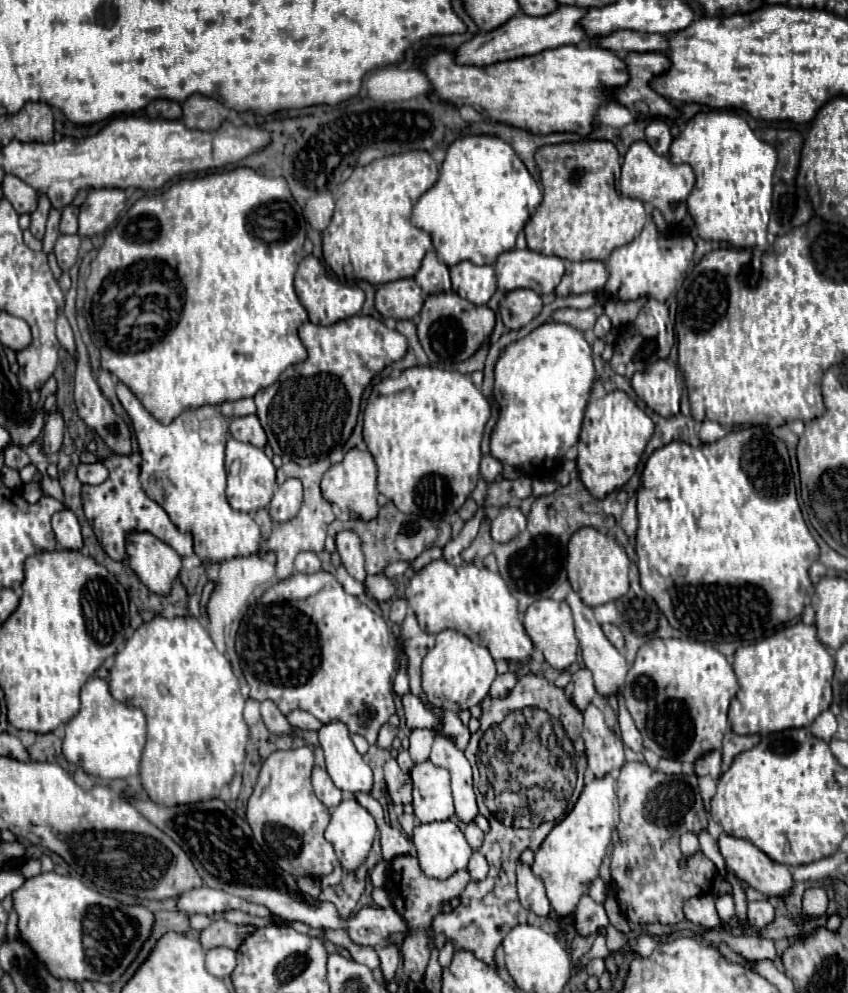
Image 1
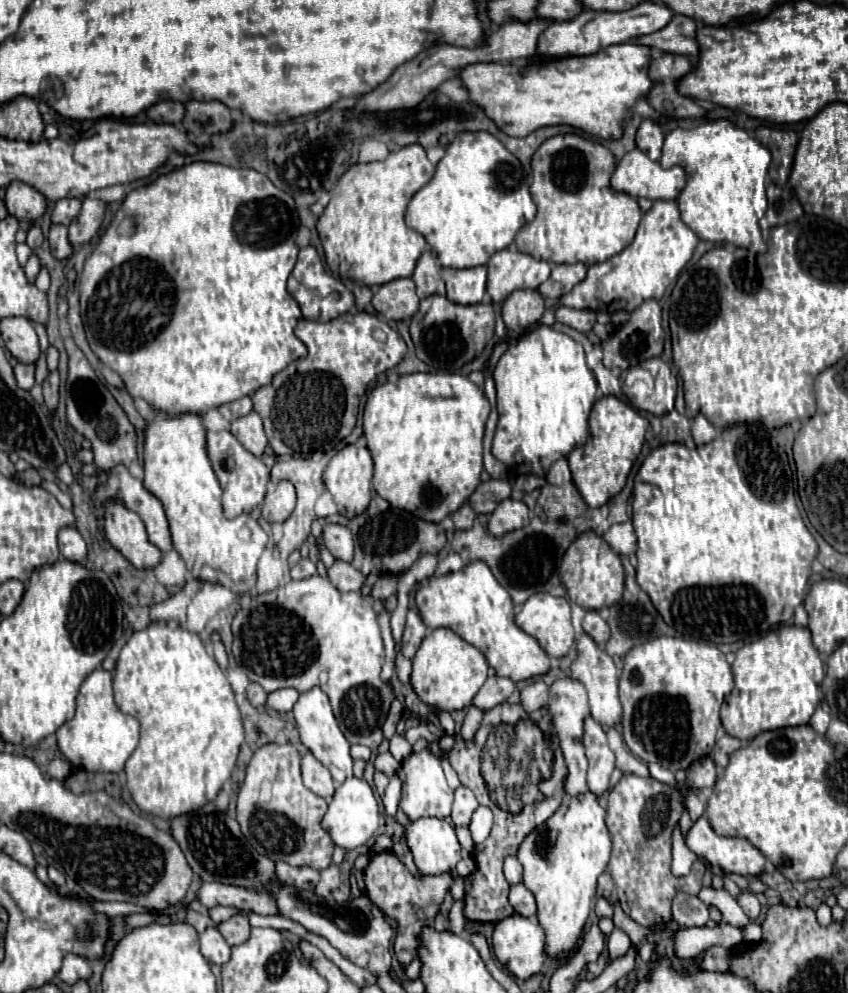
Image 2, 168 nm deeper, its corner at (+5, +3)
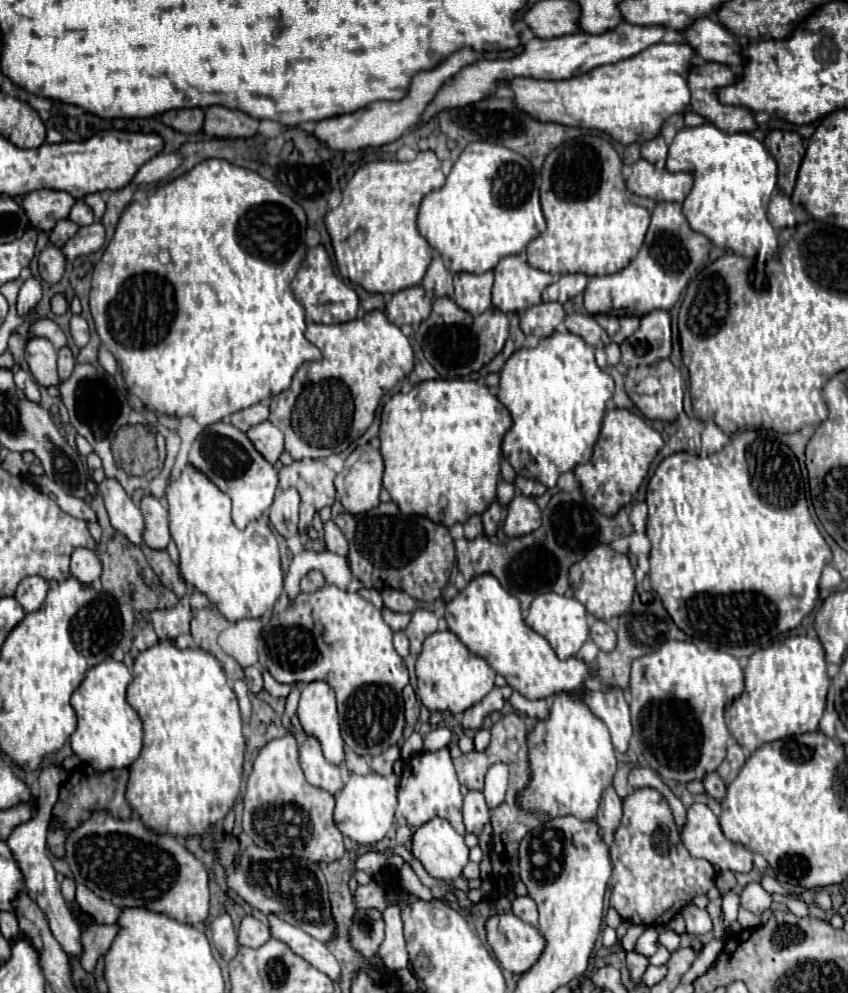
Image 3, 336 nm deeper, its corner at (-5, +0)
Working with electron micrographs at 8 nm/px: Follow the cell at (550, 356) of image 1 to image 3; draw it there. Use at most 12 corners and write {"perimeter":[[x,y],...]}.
{"perimeter":[[572,332],[516,350],[502,456],[554,488],[586,464],[614,380]]}

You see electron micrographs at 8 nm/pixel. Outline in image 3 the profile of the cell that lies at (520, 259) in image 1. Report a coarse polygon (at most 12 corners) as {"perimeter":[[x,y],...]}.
{"perimeter":[[506,256],[494,268],[492,304],[528,310],[552,276]]}

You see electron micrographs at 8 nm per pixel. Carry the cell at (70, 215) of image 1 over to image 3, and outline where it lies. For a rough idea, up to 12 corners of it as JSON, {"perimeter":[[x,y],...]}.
{"perimeter":[[78,200],[68,218],[78,226],[94,222],[90,206]]}

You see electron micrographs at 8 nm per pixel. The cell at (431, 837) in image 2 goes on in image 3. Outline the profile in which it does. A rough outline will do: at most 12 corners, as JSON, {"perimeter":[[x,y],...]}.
{"perimeter":[[444,818],[412,836],[432,878],[452,882],[468,864],[464,838]]}

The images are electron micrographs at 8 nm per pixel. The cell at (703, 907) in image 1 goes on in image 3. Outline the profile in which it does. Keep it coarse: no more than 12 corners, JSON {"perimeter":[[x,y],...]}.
{"perimeter":[[688,904],[682,910],[686,932],[702,936],[712,930],[708,912]]}

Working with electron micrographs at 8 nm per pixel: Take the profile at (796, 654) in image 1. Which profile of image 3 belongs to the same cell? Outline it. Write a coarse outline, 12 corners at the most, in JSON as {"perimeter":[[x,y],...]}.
{"perimeter":[[816,638],[748,658],[726,710],[744,750],[818,728],[830,678]]}

